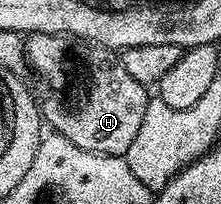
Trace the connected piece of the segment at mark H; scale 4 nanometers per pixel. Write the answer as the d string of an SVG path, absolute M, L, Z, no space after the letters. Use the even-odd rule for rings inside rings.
M32 33L25 38L24 48L26 50L26 60L31 70L42 76L42 81L46 84L46 94L40 97L40 112L42 120L53 132L64 135L64 139L72 139L72 143L76 143L76 147L84 147L84 151L96 151L100 155L112 155L113 157L125 157L128 147L132 144L139 134L141 123L144 122L144 111L148 107L151 94L148 92L147 86L136 83L136 79L132 79L132 75L128 75L128 71L124 71L119 54L113 49L104 49L101 47L91 47L89 44L80 43L77 37L67 37L61 33ZM86 81L86 93L82 93L78 97L78 85L84 84Z

